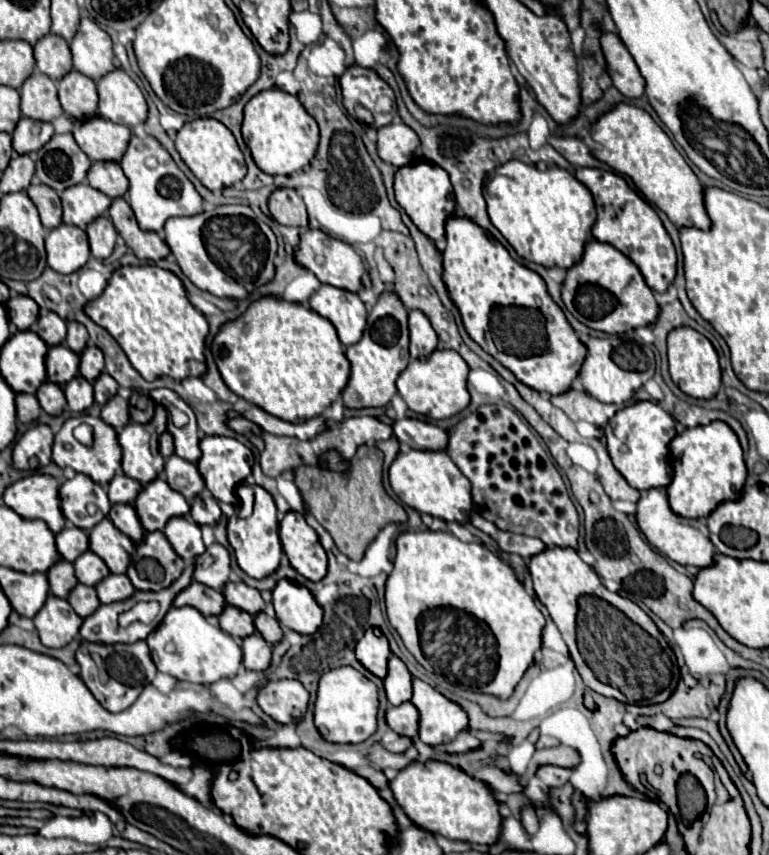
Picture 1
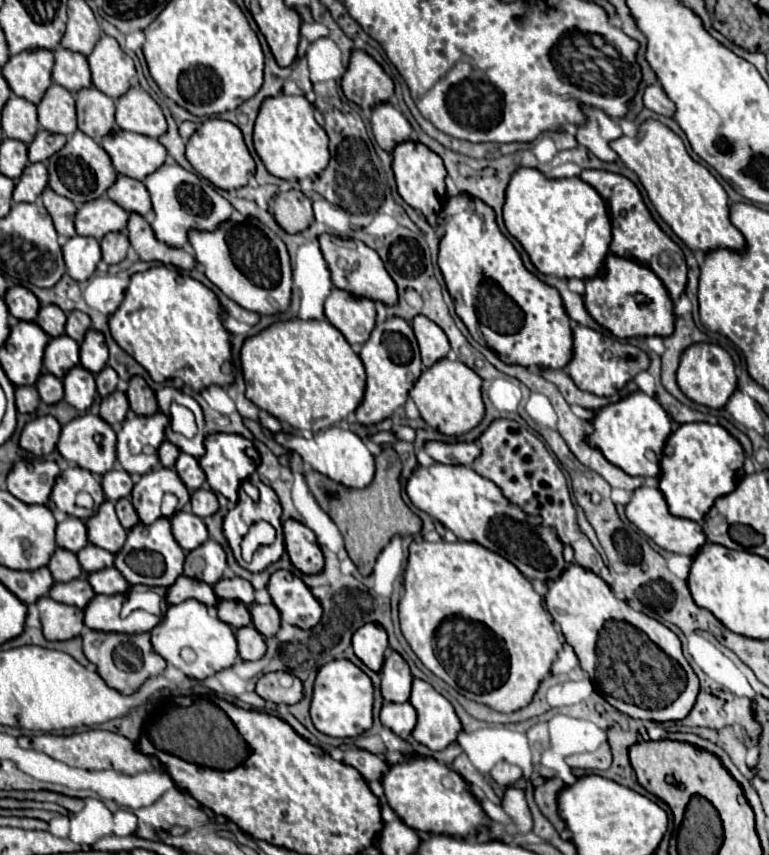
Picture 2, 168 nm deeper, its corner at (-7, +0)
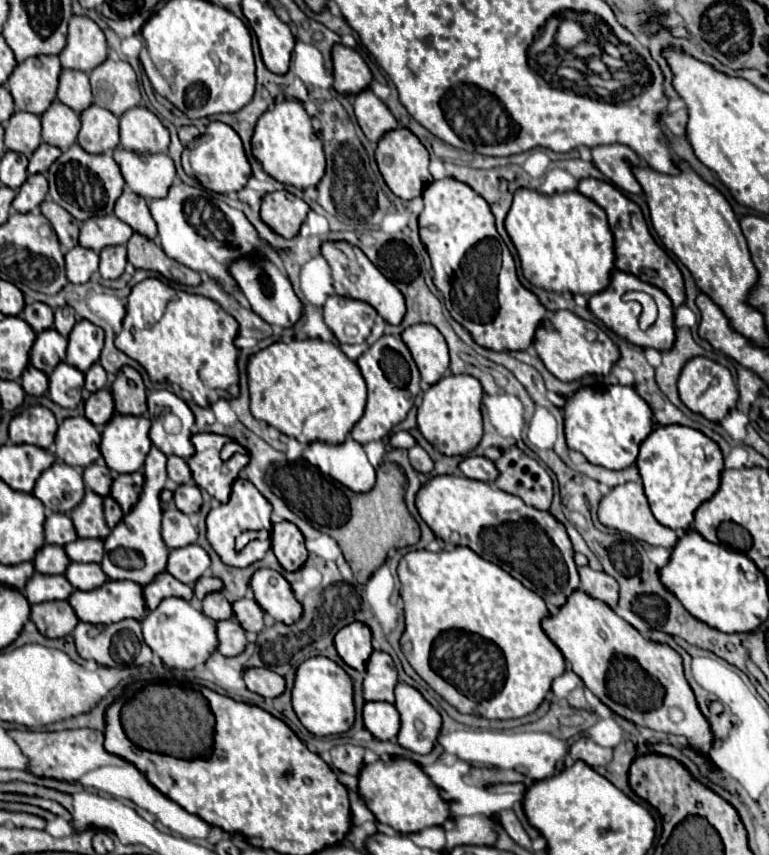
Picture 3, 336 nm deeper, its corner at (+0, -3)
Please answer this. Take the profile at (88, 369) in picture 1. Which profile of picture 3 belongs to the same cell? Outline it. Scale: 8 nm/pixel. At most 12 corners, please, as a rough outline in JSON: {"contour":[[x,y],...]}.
{"contour":[[78,321],[68,335],[66,363],[88,371],[104,331]]}

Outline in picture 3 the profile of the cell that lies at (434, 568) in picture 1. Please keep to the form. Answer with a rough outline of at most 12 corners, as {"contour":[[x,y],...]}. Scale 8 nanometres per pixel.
{"contour":[[468,547],[400,559],[400,649],[462,713],[536,711],[542,597]]}

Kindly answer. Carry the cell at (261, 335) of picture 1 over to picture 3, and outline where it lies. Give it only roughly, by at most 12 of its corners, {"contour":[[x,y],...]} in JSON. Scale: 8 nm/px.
{"contour":[[338,345],[248,357],[252,415],[304,445],[344,441],[366,383]]}

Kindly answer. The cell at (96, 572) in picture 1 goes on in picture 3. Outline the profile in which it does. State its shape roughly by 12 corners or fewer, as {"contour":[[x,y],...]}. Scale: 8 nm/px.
{"contour":[[76,539],[64,549],[70,561],[100,563],[104,543]]}

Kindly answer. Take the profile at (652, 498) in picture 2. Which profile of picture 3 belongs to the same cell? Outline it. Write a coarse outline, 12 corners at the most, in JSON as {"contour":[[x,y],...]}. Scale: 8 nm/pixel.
{"contour":[[640,483],[618,485],[598,507],[606,527],[674,549],[660,525]]}

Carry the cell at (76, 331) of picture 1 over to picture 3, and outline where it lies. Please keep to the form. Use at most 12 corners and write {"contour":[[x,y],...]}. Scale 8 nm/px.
{"contour":[[70,305],[54,311],[54,329],[68,337],[76,325]]}

